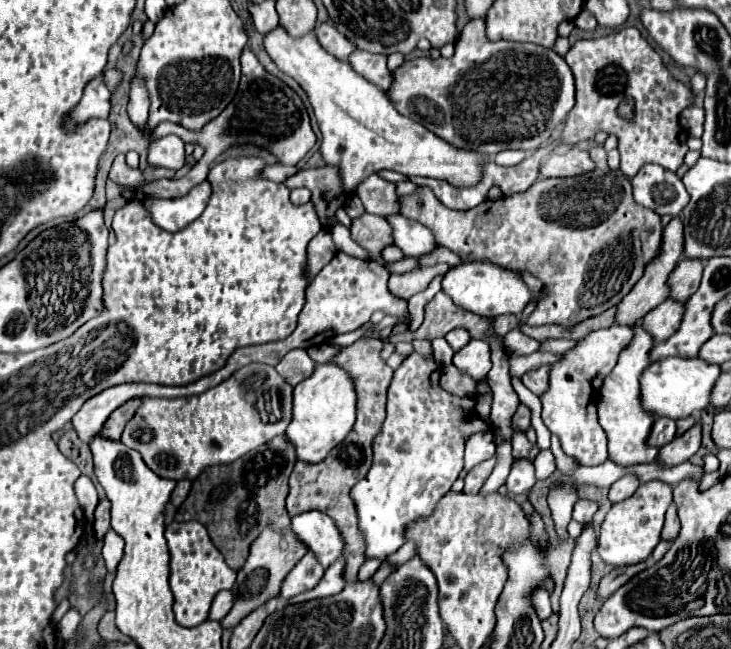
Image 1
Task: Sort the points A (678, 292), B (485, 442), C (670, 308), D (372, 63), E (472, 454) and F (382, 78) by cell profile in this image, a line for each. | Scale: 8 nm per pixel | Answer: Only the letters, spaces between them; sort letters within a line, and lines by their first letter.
A
B E
C
D F

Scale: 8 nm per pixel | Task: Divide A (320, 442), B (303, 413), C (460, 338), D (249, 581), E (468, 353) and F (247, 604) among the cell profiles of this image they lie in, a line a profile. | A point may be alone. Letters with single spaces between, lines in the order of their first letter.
A B
C
D F
E

